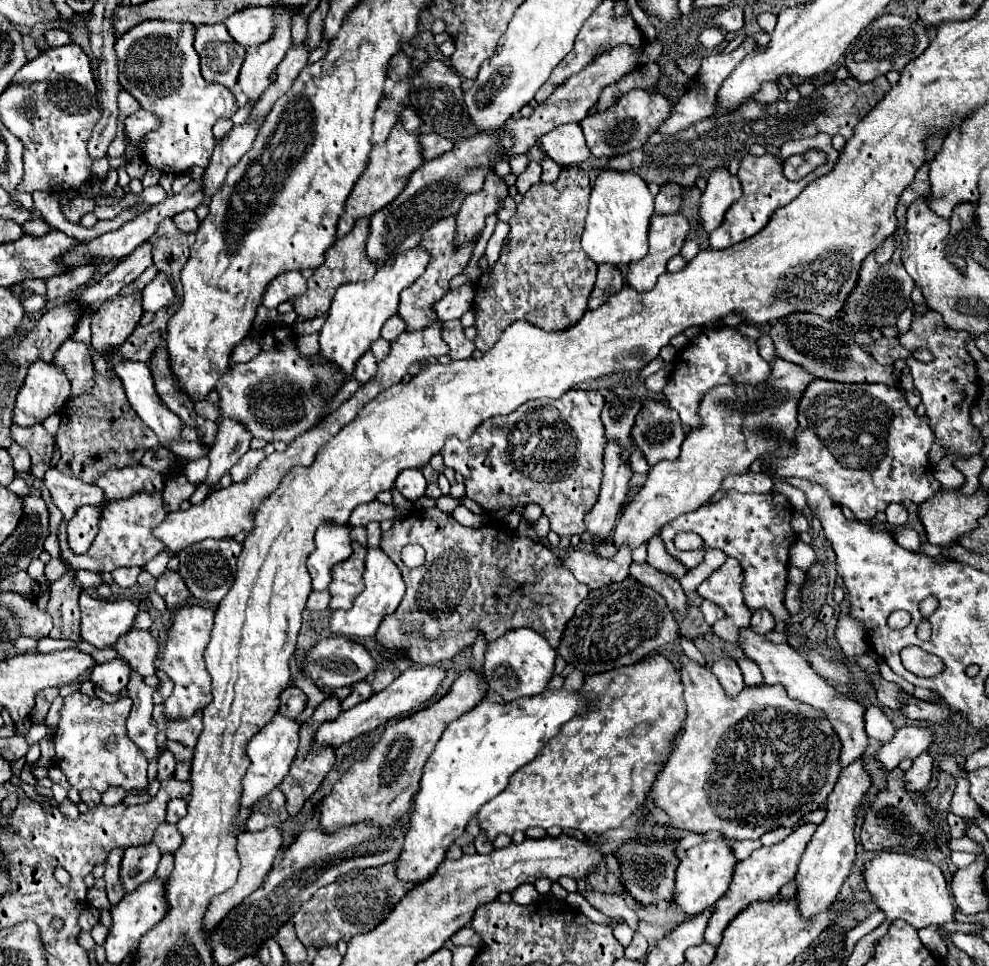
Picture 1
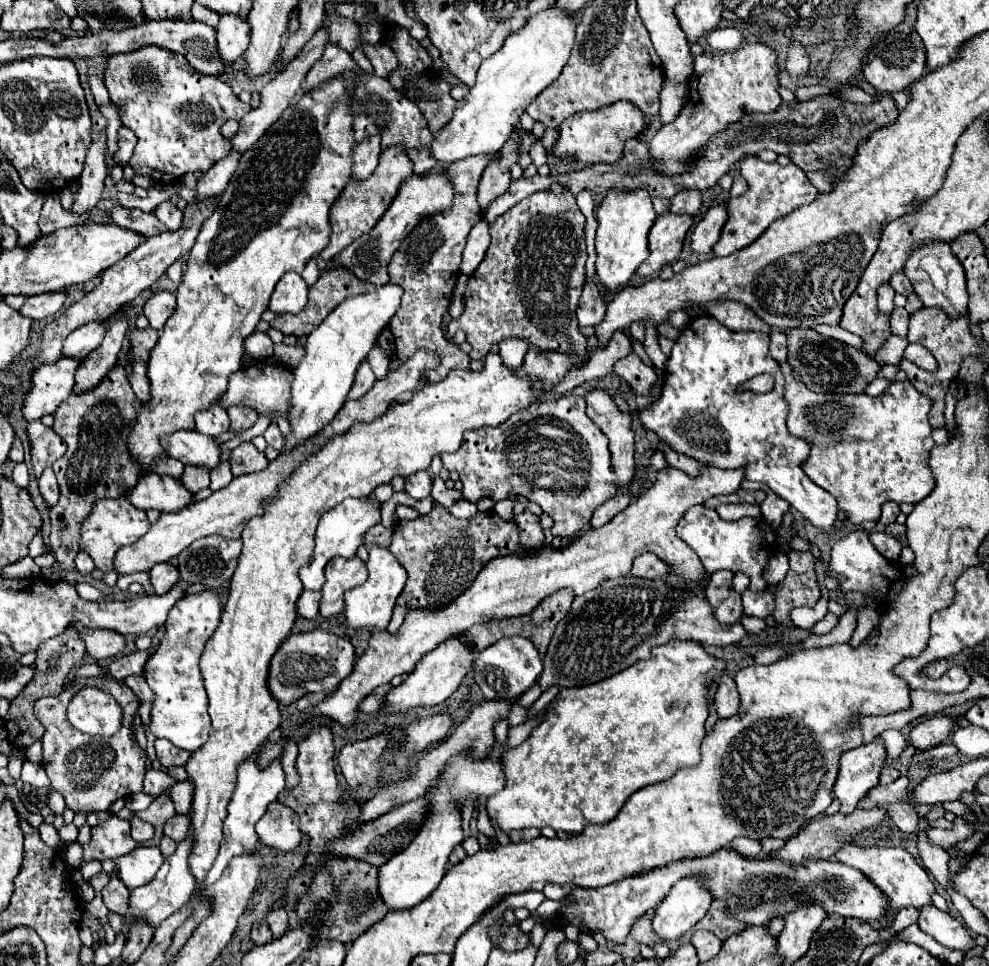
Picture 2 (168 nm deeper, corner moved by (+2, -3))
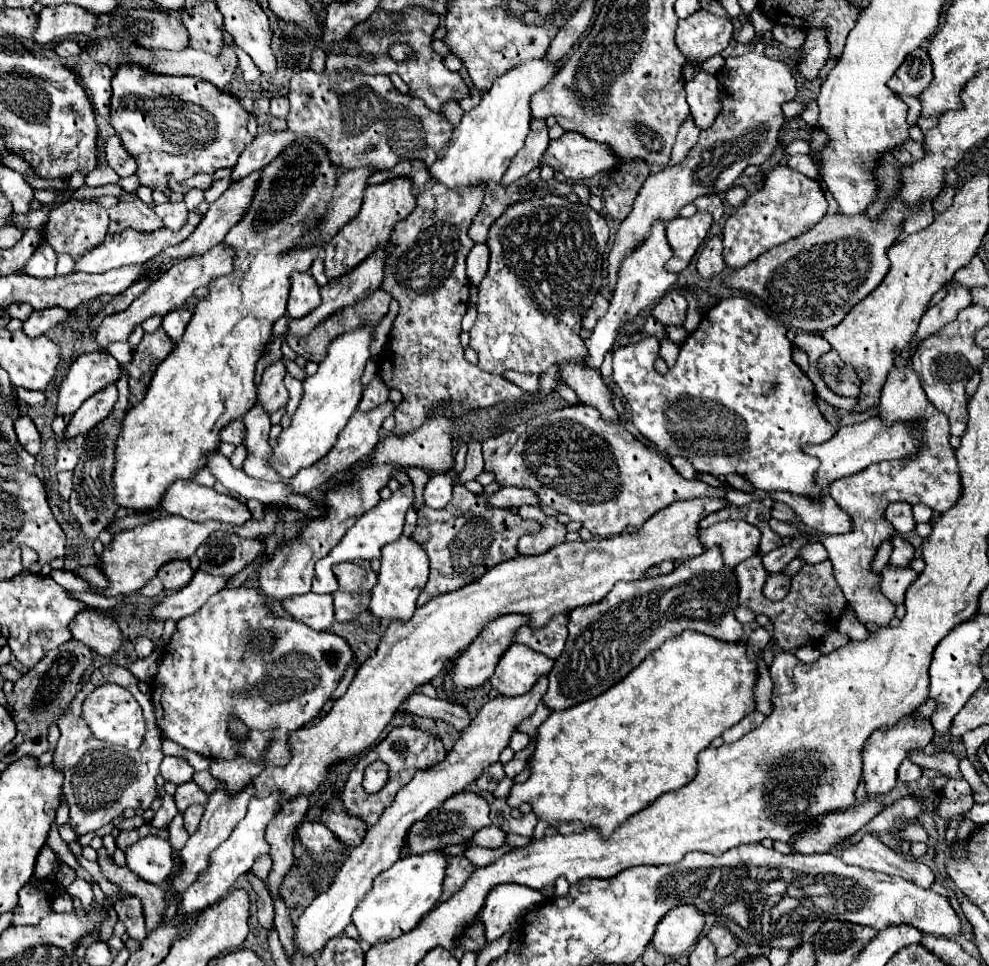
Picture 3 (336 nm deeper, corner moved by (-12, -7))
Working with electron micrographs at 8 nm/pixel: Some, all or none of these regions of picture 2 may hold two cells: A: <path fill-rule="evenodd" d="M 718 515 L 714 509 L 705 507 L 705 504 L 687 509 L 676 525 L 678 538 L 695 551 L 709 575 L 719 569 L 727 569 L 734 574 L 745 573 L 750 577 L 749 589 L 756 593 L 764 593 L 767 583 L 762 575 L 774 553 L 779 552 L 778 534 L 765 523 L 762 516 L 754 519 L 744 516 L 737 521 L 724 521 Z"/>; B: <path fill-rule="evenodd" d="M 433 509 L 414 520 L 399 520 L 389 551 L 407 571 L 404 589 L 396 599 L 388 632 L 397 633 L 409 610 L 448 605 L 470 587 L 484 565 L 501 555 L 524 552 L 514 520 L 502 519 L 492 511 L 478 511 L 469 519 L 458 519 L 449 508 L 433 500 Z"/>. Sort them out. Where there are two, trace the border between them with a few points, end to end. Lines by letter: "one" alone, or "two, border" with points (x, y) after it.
A: one
B: one

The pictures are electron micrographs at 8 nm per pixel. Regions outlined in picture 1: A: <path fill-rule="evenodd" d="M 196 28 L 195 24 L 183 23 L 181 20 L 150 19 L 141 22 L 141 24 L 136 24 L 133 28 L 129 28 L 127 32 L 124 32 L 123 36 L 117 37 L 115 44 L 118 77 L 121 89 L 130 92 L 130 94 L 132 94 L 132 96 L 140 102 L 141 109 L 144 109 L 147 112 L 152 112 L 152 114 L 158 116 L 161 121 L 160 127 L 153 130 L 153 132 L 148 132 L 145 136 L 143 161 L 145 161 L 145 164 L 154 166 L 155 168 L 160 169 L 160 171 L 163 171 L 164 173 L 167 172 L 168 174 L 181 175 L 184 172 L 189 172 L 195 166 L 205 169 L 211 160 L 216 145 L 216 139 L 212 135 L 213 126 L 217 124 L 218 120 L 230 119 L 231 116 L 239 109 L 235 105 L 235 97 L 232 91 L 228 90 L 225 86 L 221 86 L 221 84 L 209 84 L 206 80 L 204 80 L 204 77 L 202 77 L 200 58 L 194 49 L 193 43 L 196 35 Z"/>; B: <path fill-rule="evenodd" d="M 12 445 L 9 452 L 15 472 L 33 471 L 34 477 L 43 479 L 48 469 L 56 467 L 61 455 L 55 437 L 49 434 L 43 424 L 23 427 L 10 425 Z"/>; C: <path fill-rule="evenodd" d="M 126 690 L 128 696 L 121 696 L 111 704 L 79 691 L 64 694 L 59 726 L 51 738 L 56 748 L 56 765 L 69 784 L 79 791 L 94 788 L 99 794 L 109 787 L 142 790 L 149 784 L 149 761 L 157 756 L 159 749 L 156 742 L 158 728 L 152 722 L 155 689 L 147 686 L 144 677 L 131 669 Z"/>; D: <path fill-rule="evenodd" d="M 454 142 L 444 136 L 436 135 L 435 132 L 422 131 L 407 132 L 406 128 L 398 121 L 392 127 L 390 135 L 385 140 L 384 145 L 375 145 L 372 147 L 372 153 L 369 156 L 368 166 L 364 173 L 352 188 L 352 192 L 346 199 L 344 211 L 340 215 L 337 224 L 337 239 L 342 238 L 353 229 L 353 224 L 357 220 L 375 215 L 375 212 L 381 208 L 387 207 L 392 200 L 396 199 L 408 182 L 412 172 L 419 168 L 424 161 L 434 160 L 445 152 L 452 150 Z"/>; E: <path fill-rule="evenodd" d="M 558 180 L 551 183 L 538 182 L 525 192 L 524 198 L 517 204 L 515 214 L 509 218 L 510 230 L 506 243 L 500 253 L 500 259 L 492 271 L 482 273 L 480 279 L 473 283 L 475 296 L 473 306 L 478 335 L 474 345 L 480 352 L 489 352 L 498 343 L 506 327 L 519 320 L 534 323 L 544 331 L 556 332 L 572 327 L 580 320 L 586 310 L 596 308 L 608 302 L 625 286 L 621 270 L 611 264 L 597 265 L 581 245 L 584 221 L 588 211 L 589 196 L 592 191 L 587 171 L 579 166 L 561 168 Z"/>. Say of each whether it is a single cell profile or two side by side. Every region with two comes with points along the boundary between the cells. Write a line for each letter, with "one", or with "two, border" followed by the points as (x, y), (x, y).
A: one
B: two, border (13, 443), (19, 444), (27, 451), (30, 457), (31, 469)
C: two, border (128, 695), (132, 704), (126, 718), (127, 736), (149, 760)
D: two, border (422, 131), (419, 135), (419, 143), (420, 151), (425, 160)
E: two, border (598, 265), (594, 285), (586, 300), (586, 305), (589, 308)

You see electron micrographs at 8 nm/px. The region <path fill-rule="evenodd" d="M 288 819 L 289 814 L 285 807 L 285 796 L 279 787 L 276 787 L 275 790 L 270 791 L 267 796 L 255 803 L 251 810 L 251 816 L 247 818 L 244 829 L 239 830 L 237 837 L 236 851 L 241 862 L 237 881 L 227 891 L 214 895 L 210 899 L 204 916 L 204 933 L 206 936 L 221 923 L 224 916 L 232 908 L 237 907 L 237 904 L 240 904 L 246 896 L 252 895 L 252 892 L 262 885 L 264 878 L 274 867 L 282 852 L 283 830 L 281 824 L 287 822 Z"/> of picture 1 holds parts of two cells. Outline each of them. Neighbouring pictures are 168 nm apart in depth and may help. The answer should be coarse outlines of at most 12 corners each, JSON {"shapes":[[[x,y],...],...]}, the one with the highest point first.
{"shapes":[[[279,787],[255,803],[244,828],[256,832],[288,819]],[[281,825],[239,830],[237,881],[210,899],[204,933],[262,885],[283,849]]]}

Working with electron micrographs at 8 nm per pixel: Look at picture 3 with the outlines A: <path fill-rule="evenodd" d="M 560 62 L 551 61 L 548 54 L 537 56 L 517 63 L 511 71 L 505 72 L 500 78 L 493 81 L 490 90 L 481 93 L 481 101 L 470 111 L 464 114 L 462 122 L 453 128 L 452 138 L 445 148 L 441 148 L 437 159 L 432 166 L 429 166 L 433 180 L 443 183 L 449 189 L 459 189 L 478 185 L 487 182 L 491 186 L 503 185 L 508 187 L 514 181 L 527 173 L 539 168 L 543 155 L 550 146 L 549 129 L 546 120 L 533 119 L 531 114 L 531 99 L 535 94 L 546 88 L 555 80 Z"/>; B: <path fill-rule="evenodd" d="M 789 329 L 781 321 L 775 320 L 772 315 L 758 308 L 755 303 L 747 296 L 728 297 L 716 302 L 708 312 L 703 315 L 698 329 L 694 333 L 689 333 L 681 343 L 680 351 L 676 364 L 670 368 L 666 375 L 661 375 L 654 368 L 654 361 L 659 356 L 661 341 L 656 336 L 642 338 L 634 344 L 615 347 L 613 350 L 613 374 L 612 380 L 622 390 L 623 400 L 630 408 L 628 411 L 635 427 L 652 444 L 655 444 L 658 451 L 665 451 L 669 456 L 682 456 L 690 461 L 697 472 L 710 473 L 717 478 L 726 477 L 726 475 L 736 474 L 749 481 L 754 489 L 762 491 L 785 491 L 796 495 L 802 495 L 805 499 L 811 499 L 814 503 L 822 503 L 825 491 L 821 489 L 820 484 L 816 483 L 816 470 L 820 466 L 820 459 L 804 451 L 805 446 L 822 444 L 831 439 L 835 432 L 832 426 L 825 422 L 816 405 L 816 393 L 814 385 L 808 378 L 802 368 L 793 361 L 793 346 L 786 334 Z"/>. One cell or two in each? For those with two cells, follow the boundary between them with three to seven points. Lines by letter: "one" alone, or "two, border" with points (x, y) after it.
A: two, border (532, 117), (523, 144), (509, 162), (498, 181), (499, 183)
B: one

